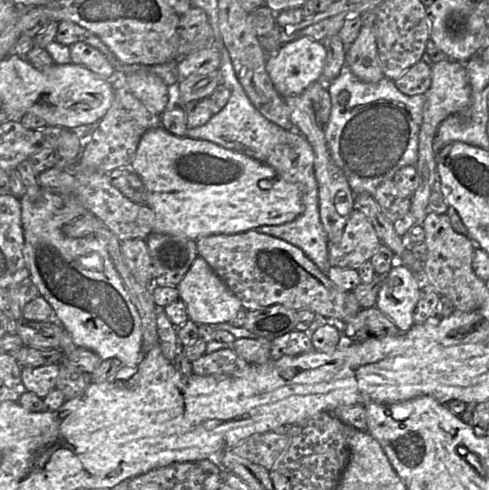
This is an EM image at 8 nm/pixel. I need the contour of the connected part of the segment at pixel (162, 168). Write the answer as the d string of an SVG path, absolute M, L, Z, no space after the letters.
M163 127L152 128L143 134L130 169L142 179L147 195L147 205L155 213L152 233L184 236L196 241L201 237L209 235L236 234L255 229L259 226L284 224L294 220L303 211L302 196L299 188L295 184L283 179L277 171L268 164L253 159L241 152L224 148L208 140L175 136Z

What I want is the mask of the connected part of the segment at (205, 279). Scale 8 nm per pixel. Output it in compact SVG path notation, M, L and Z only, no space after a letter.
M201 256L192 263L188 272L177 285L180 299L185 303L188 317L196 324L228 323L242 307L239 298L227 287Z

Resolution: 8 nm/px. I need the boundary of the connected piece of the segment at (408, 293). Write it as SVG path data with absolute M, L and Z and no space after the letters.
M396 262L378 292L375 307L389 317L402 332L413 325L413 313L419 300L420 280L404 264Z

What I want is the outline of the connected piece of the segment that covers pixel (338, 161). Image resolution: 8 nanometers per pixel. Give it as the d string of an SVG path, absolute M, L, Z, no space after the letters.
M346 62L337 78L327 84L332 107L329 121L324 126L325 138L332 160L344 173L355 196L361 193L372 195L381 183L393 179L400 168L416 166L426 93L405 95L396 87L394 81L386 77L377 83L363 82L352 73Z

